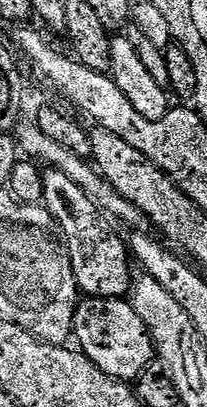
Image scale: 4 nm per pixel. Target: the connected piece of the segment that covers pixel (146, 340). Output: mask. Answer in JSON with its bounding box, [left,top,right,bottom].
[73,297,155,381]

